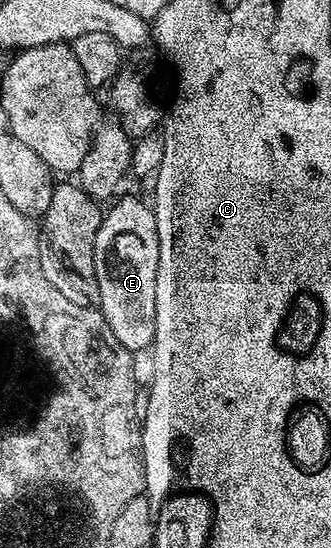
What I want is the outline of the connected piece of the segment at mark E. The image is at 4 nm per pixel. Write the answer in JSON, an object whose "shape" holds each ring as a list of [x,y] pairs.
{"shape":[[[124,196],[113,201],[114,212],[107,211],[100,222],[100,230],[96,230],[94,277],[100,290],[97,307],[112,334],[116,334],[120,346],[138,354],[141,348],[149,349],[153,345],[156,334],[156,274],[160,266],[160,238],[153,207],[134,196]]]}

